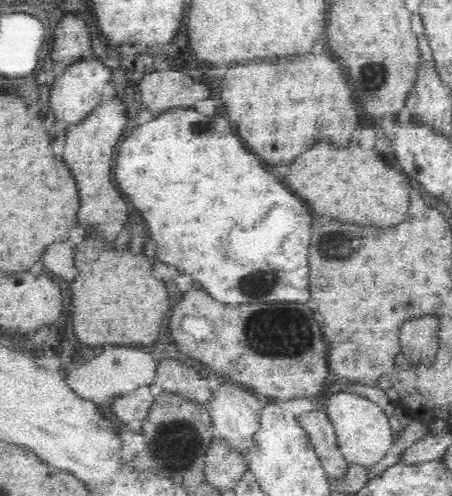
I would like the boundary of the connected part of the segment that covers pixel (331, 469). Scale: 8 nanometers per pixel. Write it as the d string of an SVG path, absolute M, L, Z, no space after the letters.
M317 408L304 412L297 419L309 434L327 477L331 480L344 478L349 462L339 449L334 425L330 422L325 409Z

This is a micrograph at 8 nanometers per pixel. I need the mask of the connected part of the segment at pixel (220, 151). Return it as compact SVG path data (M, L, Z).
M178 107L166 109L161 115L157 115L151 121L133 128L129 134L118 144L116 151L115 179L119 190L126 198L140 210L142 218L146 220L152 240L158 244L156 254L160 262L166 262L174 268L178 268L184 274L192 274L194 280L198 280L212 296L214 300L226 304L260 304L260 302L308 302L310 300L310 282L308 282L308 248L310 248L310 226L312 226L312 214L310 208L292 192L286 190L284 184L276 180L268 170L264 170L264 164L260 157L252 153L243 140L236 133L234 127L226 118L218 116L206 116L194 108Z

